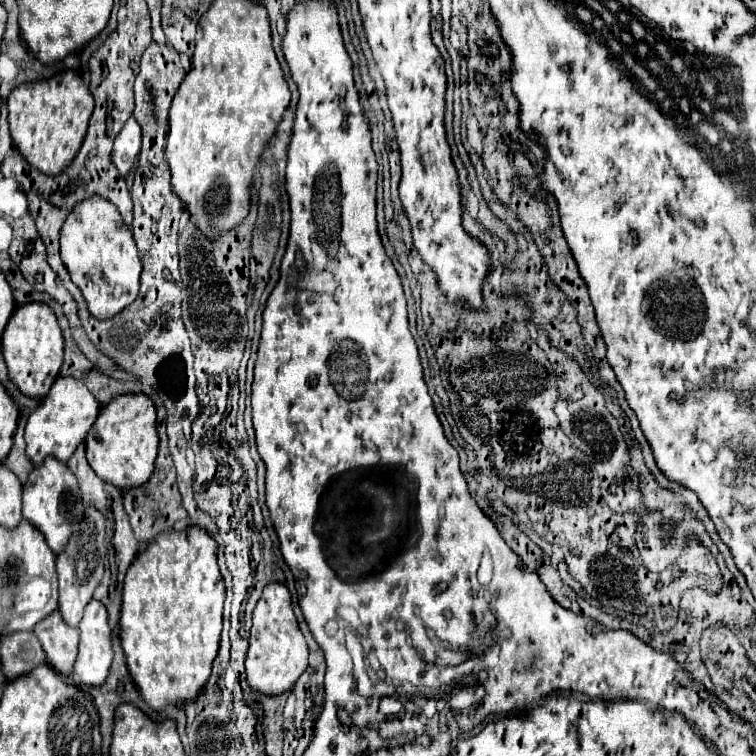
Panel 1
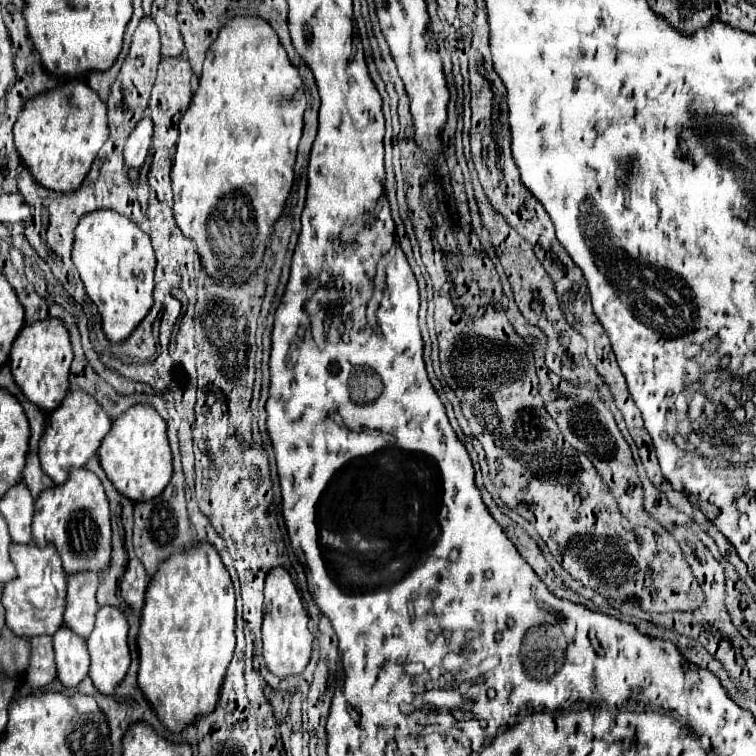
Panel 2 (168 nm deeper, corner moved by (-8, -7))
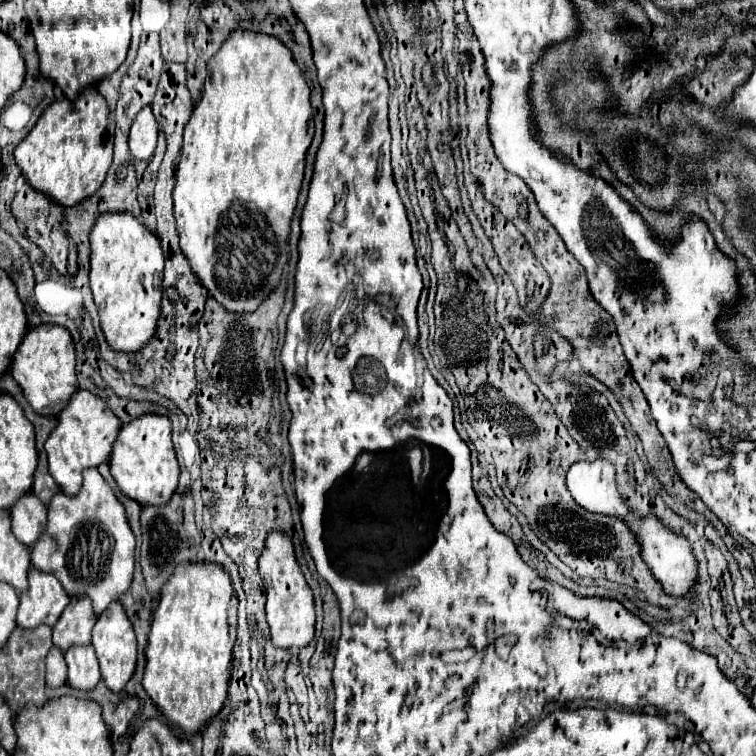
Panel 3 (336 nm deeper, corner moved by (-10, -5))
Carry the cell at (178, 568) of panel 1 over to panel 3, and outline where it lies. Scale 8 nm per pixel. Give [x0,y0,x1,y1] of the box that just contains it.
[144,563,238,733]

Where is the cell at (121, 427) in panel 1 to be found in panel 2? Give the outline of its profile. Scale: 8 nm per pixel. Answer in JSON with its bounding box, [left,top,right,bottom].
[98,405,172,501]

